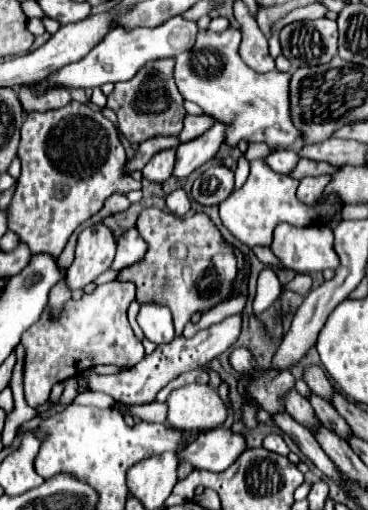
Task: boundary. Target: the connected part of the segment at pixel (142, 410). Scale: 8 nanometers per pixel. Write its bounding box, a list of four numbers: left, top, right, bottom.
[125,402,167,422]

